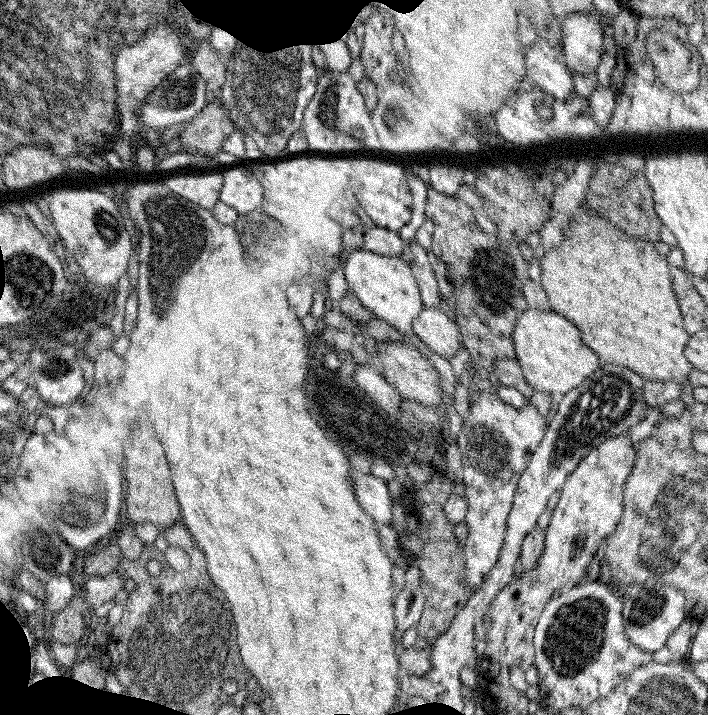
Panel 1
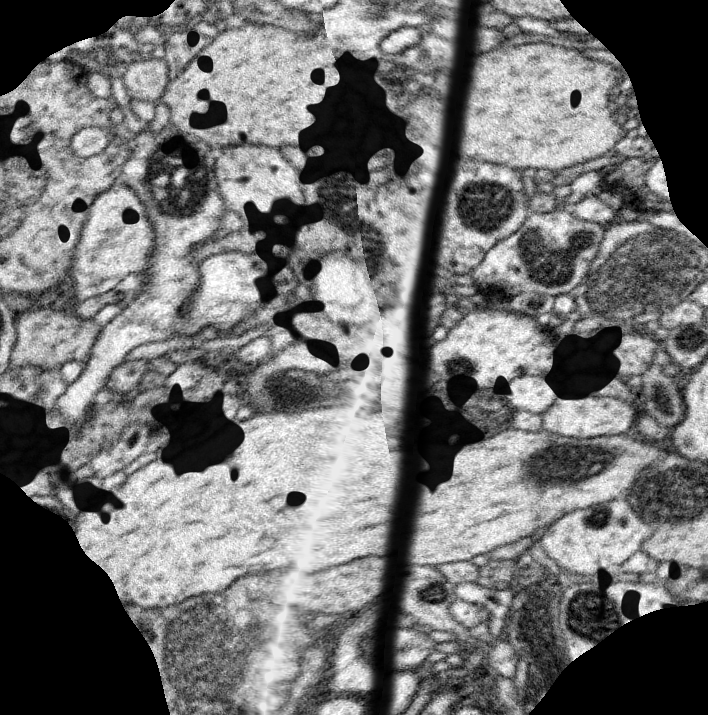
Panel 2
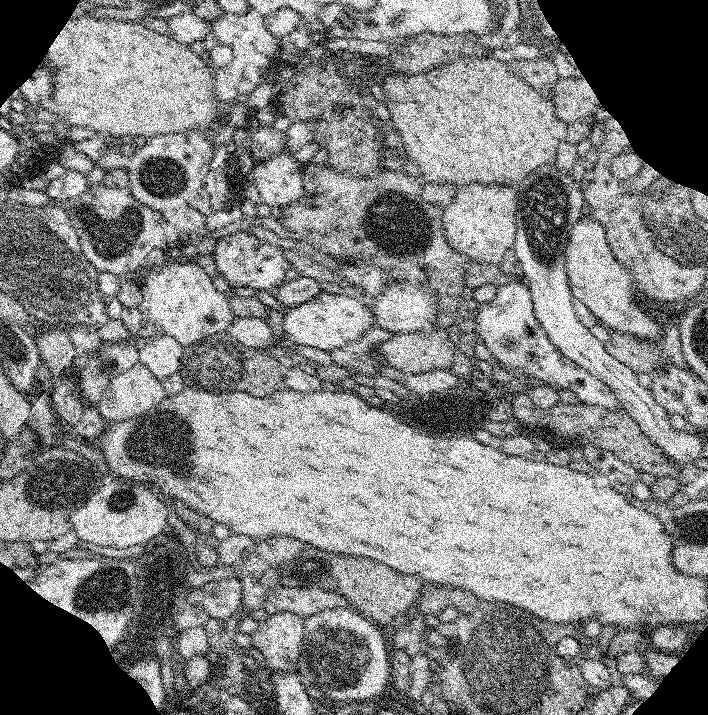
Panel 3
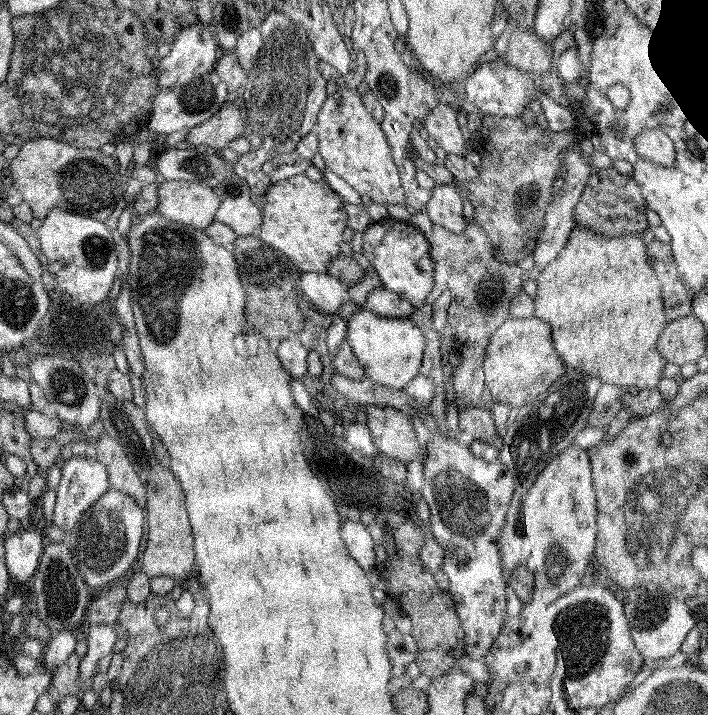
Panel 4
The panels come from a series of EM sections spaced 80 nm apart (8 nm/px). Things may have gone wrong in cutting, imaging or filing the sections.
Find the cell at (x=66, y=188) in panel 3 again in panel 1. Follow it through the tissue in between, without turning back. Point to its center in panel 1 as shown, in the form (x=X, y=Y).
(x=338, y=56)

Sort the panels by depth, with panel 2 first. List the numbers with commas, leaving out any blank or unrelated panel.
2, 3, 1, 4

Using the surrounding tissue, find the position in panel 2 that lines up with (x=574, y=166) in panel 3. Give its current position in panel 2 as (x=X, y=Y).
(x=140, y=141)

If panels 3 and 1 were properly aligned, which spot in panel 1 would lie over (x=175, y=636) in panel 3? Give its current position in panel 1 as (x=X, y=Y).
(x=11, y=368)

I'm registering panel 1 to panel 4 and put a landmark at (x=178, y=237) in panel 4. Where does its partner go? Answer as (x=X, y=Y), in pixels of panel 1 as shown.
(x=185, y=215)

